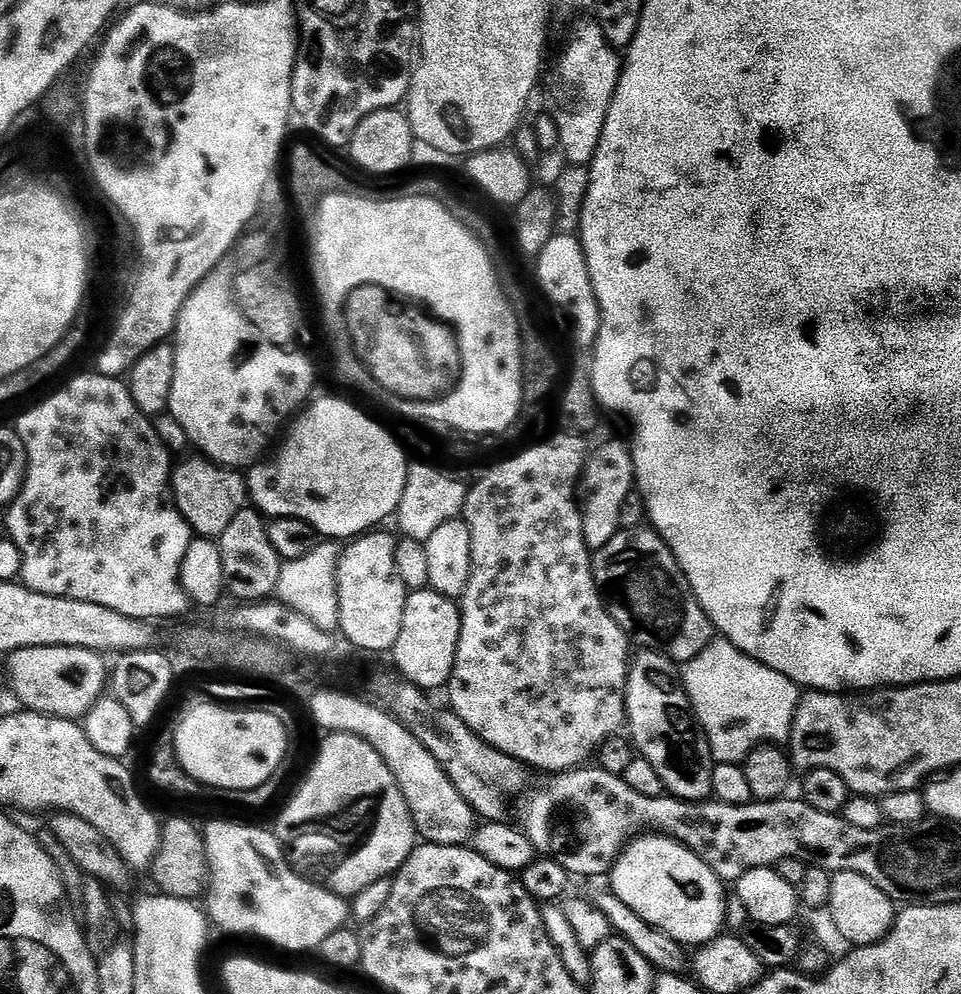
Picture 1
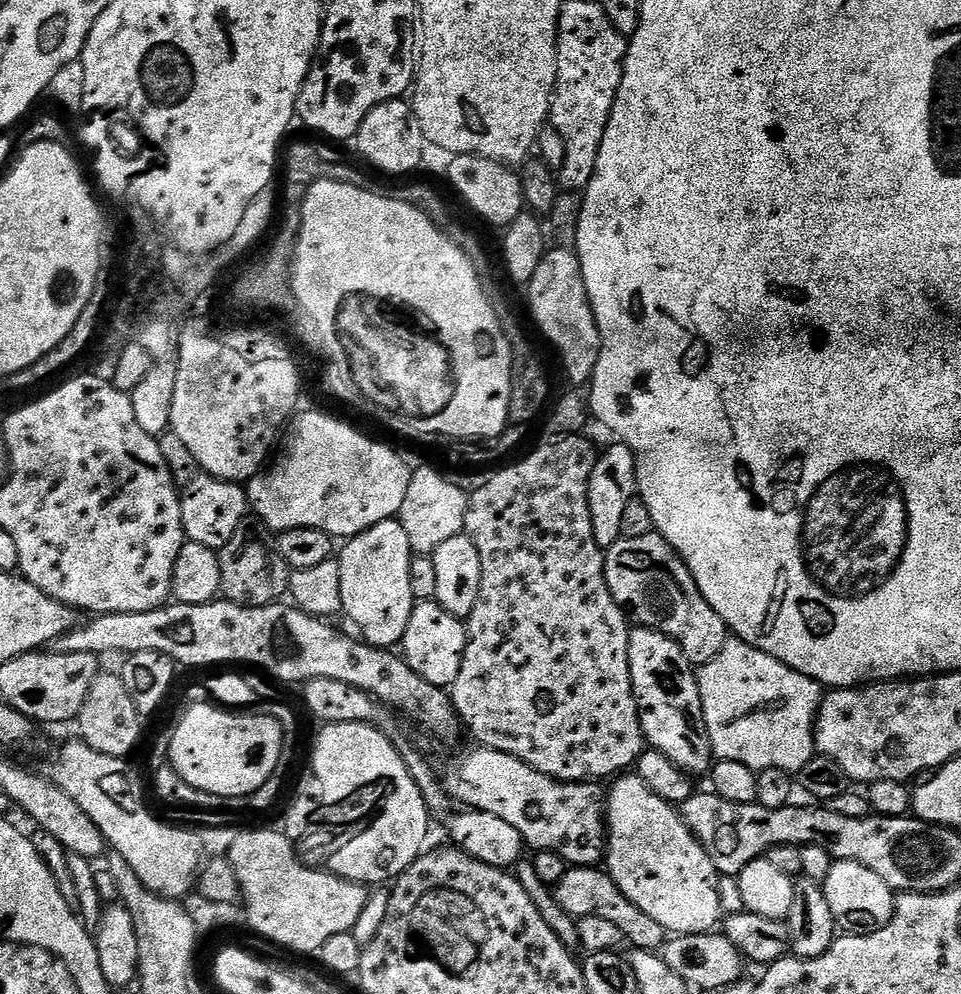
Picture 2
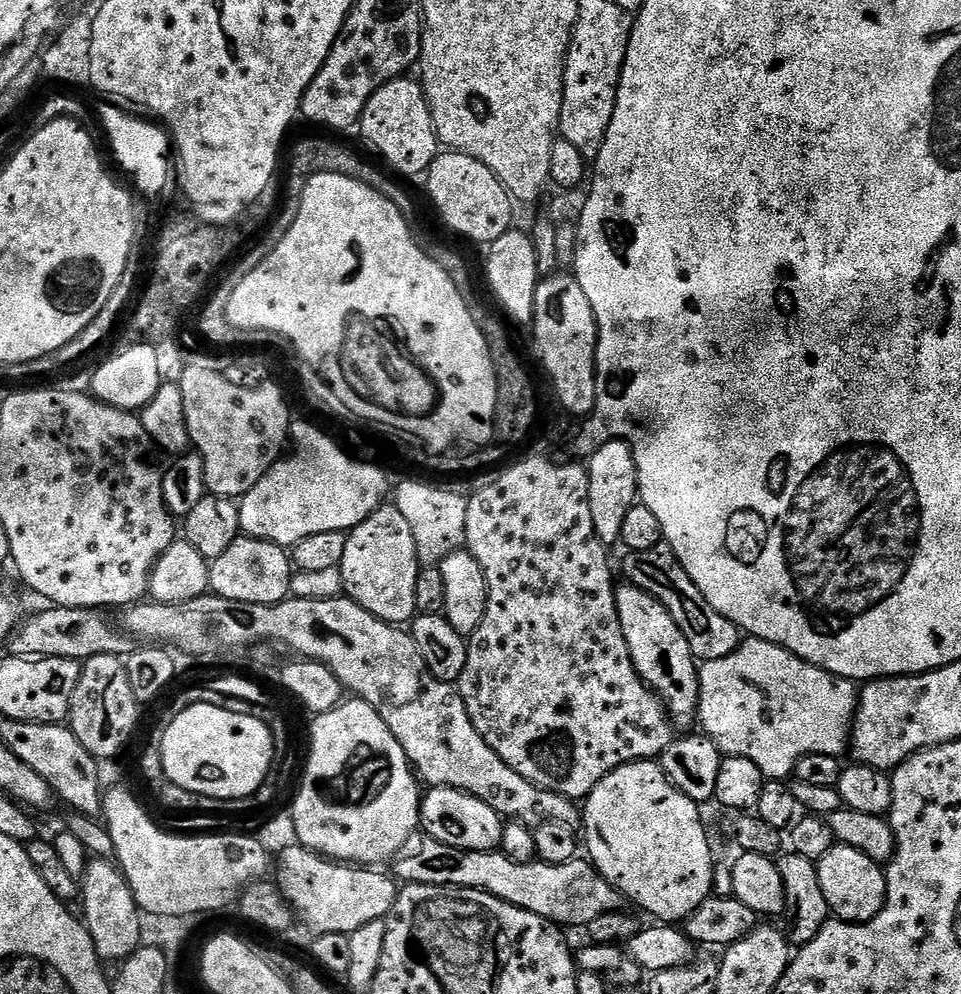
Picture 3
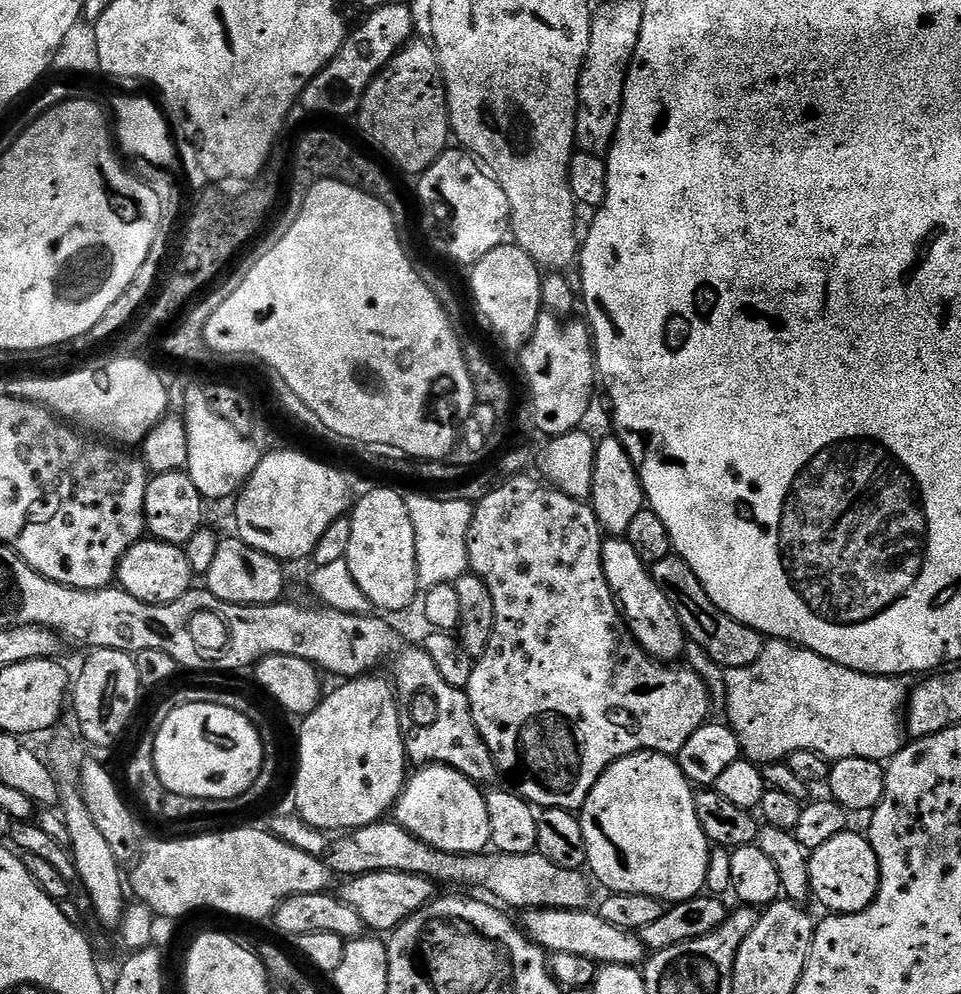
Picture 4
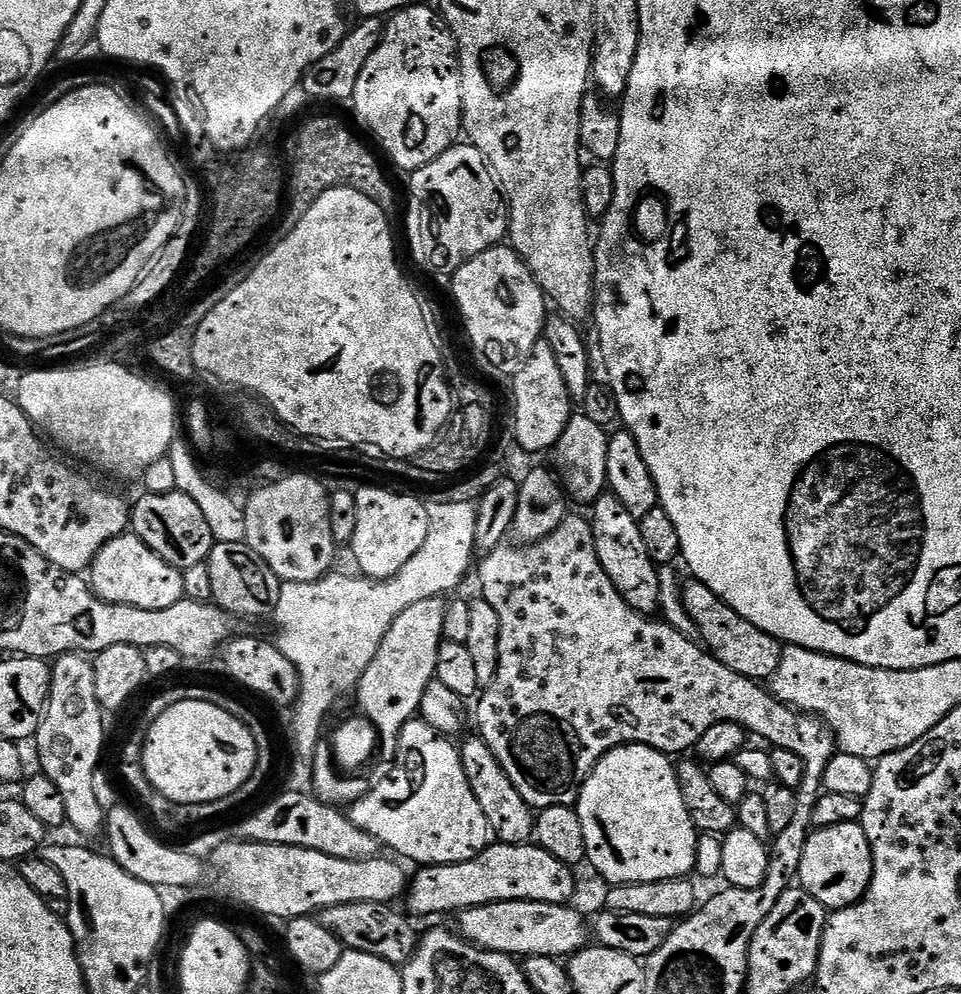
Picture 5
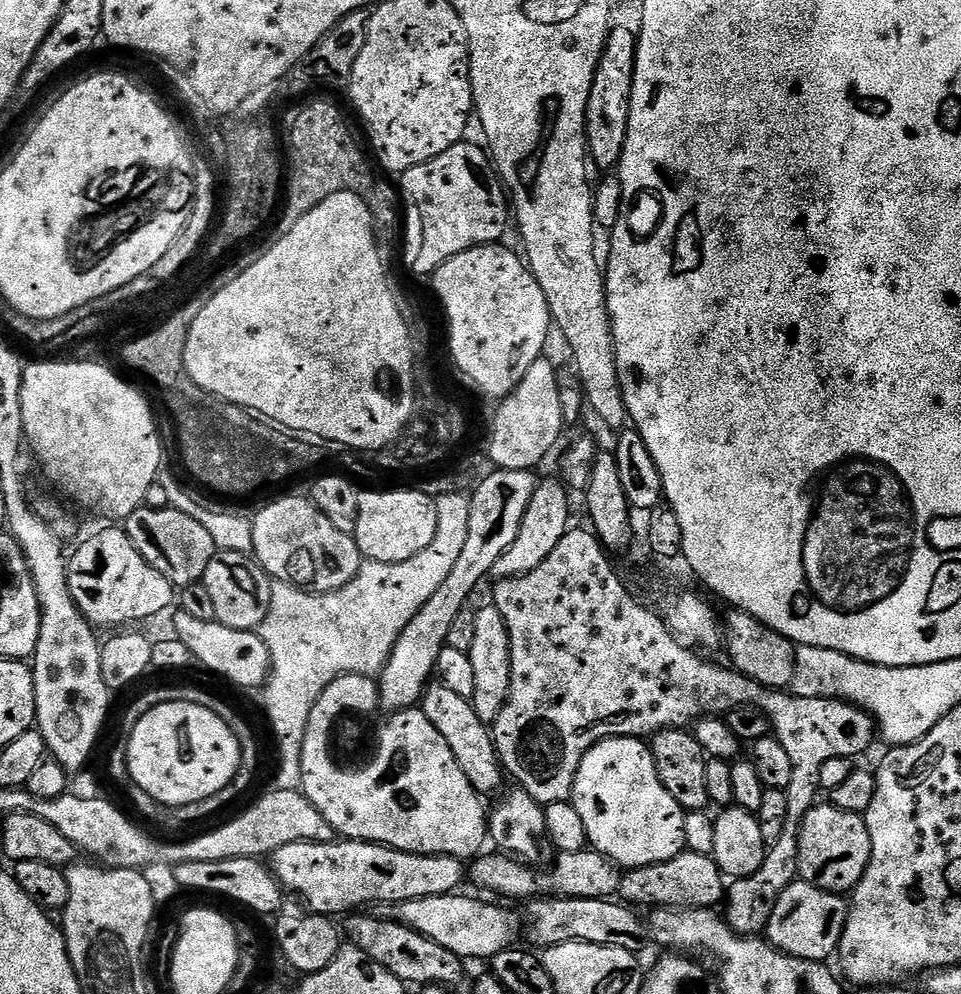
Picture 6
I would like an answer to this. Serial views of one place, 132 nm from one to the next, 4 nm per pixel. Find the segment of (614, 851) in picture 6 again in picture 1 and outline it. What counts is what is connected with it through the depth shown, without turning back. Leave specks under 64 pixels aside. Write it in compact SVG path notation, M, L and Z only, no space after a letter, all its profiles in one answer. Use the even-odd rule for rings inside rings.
M645 834L633 840L612 867L611 880L611 891L622 898L638 918L650 922L652 928L665 932L680 944L703 946L725 931L728 908L725 881L716 876L698 854L669 836Z

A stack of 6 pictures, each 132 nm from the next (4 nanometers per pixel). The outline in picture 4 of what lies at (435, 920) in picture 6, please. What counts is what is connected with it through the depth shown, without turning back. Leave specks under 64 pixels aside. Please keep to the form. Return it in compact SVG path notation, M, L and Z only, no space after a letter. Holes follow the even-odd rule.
M529 908L523 913L522 927L524 933L548 954L553 952L578 954L578 958L590 958L598 966L617 964L635 968L643 965L646 949L637 933L627 932L606 922L606 918L602 918L599 911L588 911L584 908L575 908L574 910Z

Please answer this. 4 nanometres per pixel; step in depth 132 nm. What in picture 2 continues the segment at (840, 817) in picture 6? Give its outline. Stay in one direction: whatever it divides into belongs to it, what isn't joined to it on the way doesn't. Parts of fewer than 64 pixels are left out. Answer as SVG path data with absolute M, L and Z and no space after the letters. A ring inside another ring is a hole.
M835 861L830 866L830 874L822 881L822 887L826 903L830 905L830 914L834 914L834 922L841 933L869 936L889 924L896 912L897 893L886 886L874 870L866 870L862 862Z

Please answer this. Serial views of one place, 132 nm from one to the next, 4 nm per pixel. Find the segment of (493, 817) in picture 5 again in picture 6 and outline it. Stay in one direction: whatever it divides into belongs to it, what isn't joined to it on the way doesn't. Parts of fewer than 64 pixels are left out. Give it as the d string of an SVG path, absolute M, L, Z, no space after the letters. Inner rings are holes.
M436 682L422 697L422 711L426 718L430 718L434 730L438 730L442 738L446 738L446 746L450 746L458 766L462 766L462 774L470 778L470 786L474 786L481 797L489 798L488 796L494 795L503 786L504 780L506 781L506 773L500 763L500 755L496 753L496 741L489 725L478 718L472 701L462 698L462 694L454 694L450 686Z

